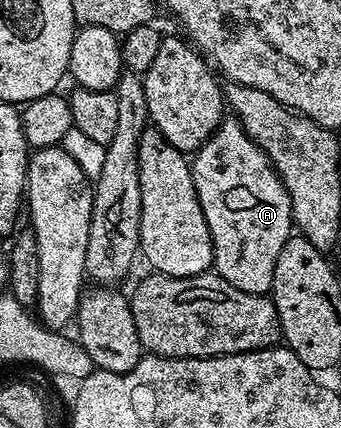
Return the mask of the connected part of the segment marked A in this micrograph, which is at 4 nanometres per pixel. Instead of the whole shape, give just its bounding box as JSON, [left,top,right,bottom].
[190,117,294,295]

